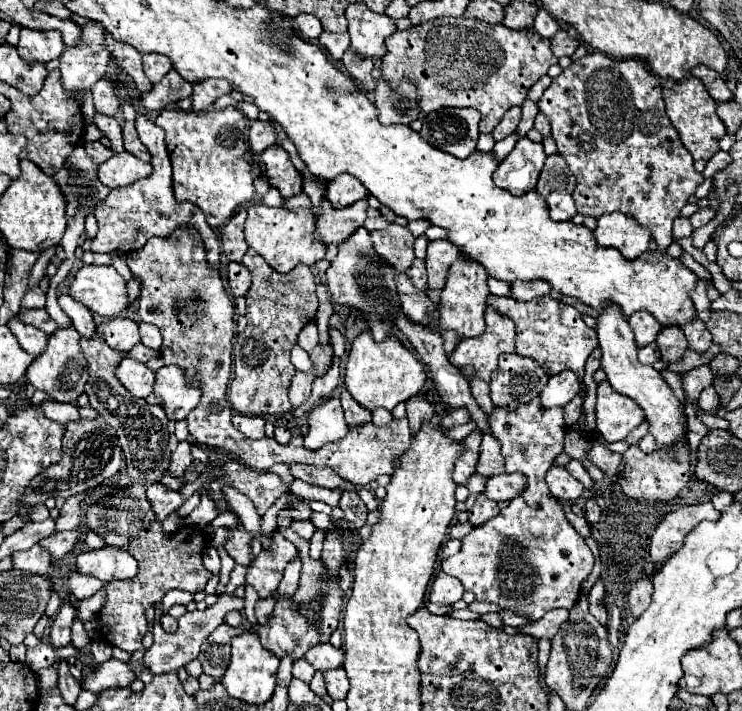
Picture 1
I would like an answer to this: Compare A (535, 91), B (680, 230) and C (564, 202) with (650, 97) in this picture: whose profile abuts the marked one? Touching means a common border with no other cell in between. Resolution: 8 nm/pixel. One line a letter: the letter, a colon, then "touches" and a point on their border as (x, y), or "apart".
A: touches (544, 90)
B: touches (672, 226)
C: touches (575, 180)

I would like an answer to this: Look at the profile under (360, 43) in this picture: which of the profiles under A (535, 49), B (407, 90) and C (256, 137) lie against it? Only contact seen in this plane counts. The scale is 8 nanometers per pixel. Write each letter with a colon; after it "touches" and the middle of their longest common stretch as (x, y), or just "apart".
A: touches (385, 45)
B: apart
C: apart

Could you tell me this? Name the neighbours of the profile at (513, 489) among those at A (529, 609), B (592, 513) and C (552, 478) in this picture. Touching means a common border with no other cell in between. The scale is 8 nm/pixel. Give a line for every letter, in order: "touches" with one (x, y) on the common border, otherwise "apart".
A: touches (525, 482)
B: apart
C: apart

